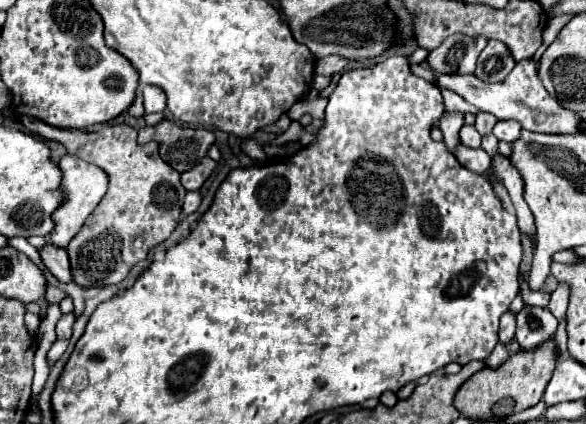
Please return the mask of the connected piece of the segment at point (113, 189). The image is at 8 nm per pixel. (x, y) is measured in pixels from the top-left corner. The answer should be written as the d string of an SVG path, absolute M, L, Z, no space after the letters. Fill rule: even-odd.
M29 114L21 116L19 122L31 134L61 142L69 154L107 172L109 190L79 234L67 244L67 254L75 284L85 288L119 284L127 278L133 264L145 260L149 250L165 242L181 222L185 188L181 186L179 172L161 160L157 142L137 144L137 130L125 124L103 126L99 132L83 132L53 128Z

